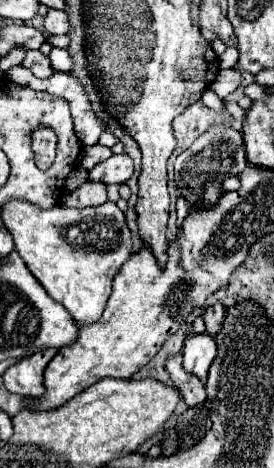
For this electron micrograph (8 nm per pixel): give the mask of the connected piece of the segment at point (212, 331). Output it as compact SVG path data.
M215 304L213 308L209 308L207 312L203 312L203 320L205 320L205 332L209 336L215 336L221 330L225 318L225 308L221 304Z

